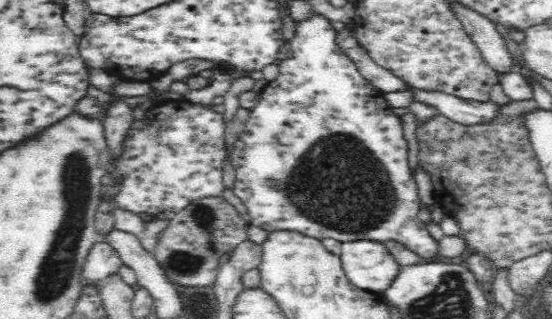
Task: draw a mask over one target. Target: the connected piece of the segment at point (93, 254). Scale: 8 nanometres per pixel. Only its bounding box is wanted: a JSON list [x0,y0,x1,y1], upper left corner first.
[83,238,123,283]

